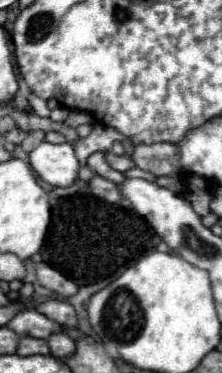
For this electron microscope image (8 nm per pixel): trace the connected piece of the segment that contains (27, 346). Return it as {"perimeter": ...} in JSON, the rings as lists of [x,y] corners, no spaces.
{"perimeter":[[[21,337],[17,353],[19,353],[19,355],[49,355],[49,345],[47,345],[45,339]]]}

